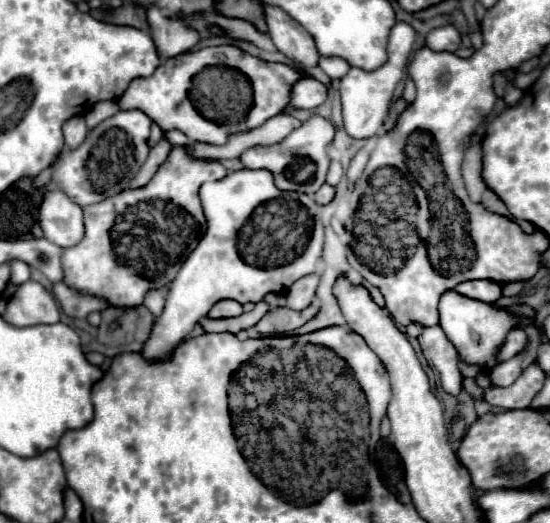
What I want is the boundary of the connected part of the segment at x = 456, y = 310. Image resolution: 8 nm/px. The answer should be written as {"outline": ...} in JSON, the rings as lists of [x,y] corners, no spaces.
{"outline":[[[455,290],[443,292],[439,300],[439,326],[443,328],[445,336],[451,340],[451,344],[457,348],[459,356],[467,364],[483,364],[485,368],[495,366],[495,354],[499,346],[503,344],[507,332],[515,326],[533,325],[533,320],[523,320],[507,314],[501,308],[493,308],[491,304],[467,298]]]}

